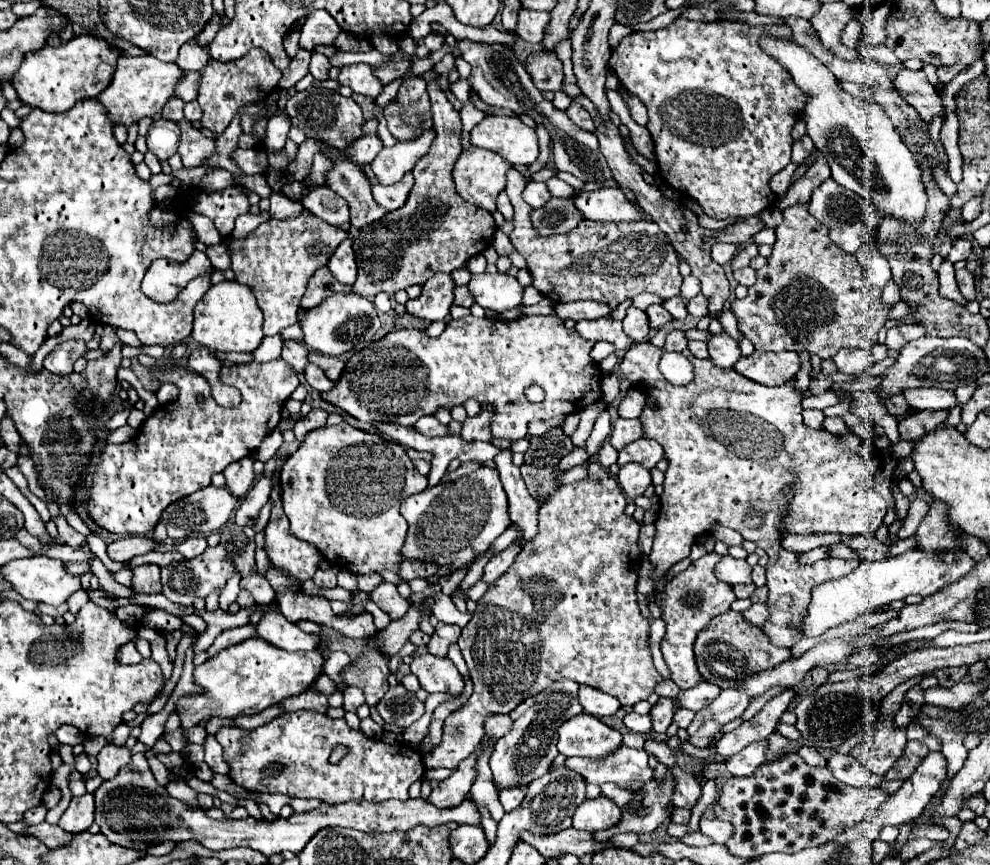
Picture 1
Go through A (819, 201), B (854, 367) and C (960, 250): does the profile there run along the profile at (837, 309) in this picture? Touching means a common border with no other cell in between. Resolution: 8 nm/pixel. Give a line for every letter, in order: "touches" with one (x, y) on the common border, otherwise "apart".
A: touches (828, 232)
B: touches (850, 348)
C: apart

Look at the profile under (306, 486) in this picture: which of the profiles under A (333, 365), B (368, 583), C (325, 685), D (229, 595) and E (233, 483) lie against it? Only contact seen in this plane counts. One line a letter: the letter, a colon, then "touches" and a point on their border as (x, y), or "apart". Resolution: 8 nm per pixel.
A: apart
B: touches (368, 573)
C: apart
D: apart
E: apart

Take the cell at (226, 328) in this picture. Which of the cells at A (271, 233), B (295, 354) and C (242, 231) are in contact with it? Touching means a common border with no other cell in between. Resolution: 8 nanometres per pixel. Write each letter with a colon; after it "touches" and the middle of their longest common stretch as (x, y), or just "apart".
A: touches (256, 302)
B: apart
C: apart

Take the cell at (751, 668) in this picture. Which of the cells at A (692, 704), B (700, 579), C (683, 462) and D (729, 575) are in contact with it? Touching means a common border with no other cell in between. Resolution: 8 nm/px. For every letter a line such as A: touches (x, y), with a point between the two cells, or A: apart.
A: touches (712, 683)
B: touches (697, 636)
C: touches (770, 641)
D: apart

